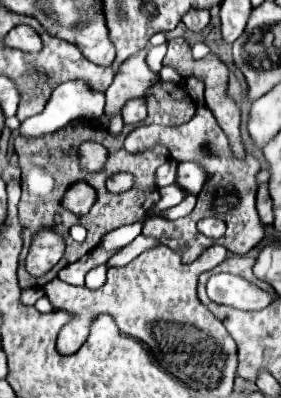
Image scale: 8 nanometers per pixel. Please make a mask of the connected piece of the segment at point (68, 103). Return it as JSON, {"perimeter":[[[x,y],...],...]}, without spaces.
{"perimeter":[[[82,82],[60,84],[42,114],[26,118],[18,132],[20,136],[44,136],[64,128],[74,118],[96,118],[104,112],[104,94],[92,90]]]}

